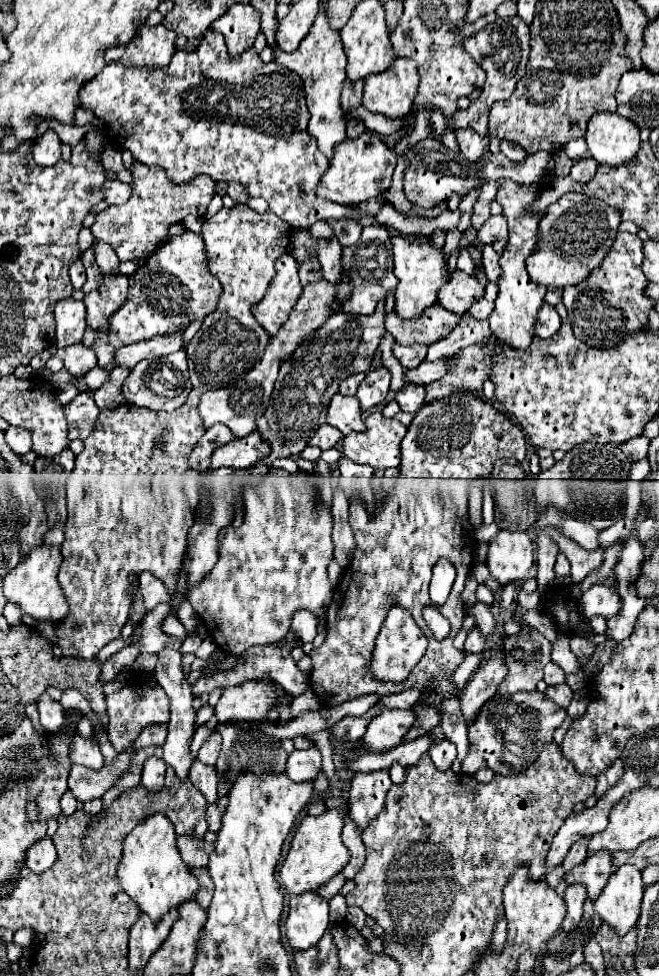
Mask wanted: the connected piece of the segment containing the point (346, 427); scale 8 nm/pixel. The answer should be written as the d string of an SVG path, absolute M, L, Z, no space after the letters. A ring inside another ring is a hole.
M334 394L328 406L328 424L336 426L344 436L350 432L366 430L358 398Z

